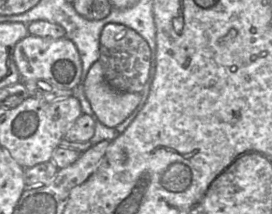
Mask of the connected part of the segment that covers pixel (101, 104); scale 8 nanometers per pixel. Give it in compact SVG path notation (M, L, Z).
M99 61L93 63L82 82L83 91L97 122L116 127L131 115L141 102L140 93L119 92L106 81Z

